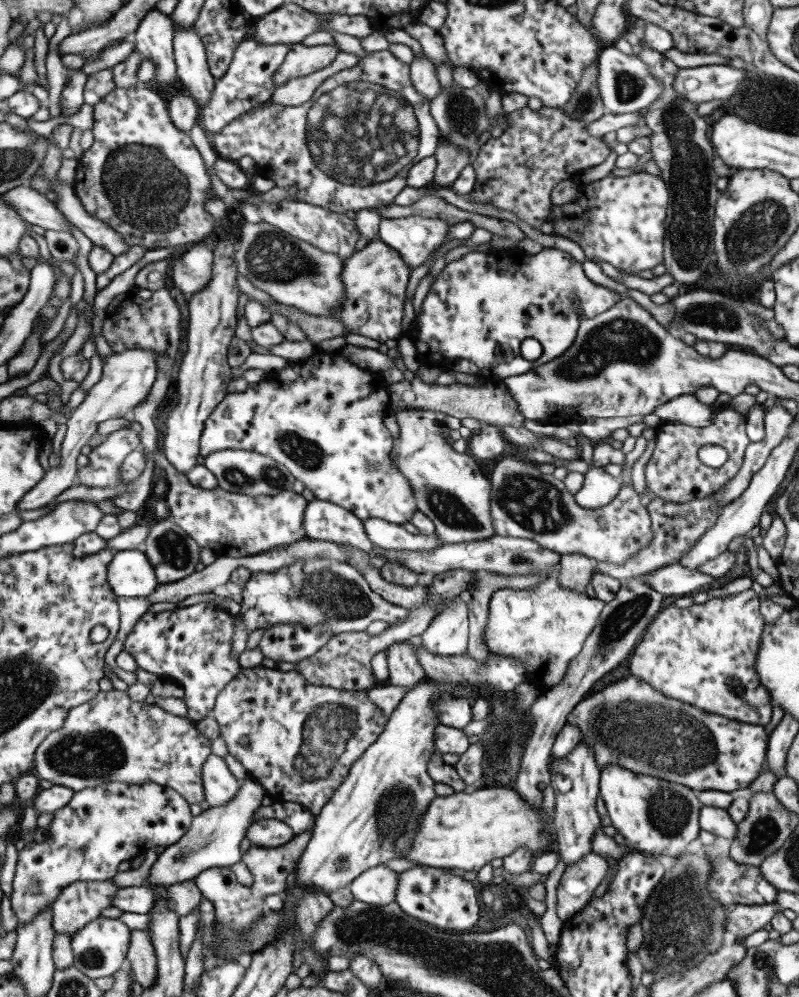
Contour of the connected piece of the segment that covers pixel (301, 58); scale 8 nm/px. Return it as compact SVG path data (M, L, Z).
M294 43L287 52L285 61L281 67L273 74L273 85L280 88L284 82L291 78L306 76L317 70L326 68L337 58L337 54L342 51L338 44L317 45L307 47L301 43Z

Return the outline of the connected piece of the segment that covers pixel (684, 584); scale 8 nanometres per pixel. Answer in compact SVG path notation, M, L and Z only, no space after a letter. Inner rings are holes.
M679 562L660 567L642 578L646 584L664 596L683 596L695 593L700 588L703 590L704 586L711 588L712 582L716 579L696 569L690 570Z

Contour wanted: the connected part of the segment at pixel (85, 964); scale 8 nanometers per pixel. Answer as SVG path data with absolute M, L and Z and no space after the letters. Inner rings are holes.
M98 917L84 928L75 932L71 938L73 966L88 978L99 979L113 976L127 966L127 952L131 941L131 928L122 919Z

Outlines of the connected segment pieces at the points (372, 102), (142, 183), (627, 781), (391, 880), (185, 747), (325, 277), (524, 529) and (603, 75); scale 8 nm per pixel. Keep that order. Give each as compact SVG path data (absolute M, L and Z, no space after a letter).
M388 49L378 52L371 52L363 59L360 59L352 68L341 70L339 73L329 76L315 90L310 102L300 106L286 106L269 99L258 106L242 113L238 118L229 122L218 133L206 133L206 138L218 158L228 159L232 162L238 162L240 158L249 156L256 161L257 171L255 176L262 176L268 180L274 181L276 187L288 188L296 185L298 193L295 202L302 202L308 205L324 208L334 213L346 213L354 211L357 213L363 209L376 209L382 205L390 205L398 194L407 186L408 171L423 158L433 156L439 146L439 128L431 115L431 106L429 100L420 94L412 84L410 78L410 66L405 65L399 59L396 59Z
M137 85L131 86L130 88L116 87L93 107L93 127L91 131L94 140L92 142L92 147L89 147L78 161L78 168L76 168L76 176L73 183L74 193L76 193L76 197L78 197L80 203L82 203L84 210L90 213L92 217L102 220L102 222L106 223L110 228L118 231L122 235L124 242L127 242L128 246L131 247L134 246L134 244L138 244L138 246L145 247L146 251L154 250L154 248L180 248L184 244L202 242L206 236L212 234L216 226L216 220L214 216L204 208L206 199L208 199L210 193L213 192L210 174L208 174L208 170L204 167L204 160L189 138L188 133L178 130L178 128L172 124L167 104L158 95L157 90L150 85Z
M607 765L600 771L599 793L605 802L607 814L612 826L624 836L627 846L631 850L638 850L647 854L664 854L664 856L678 856L686 850L686 846L699 836L699 810L701 802L698 792L670 783L655 776L636 774L618 765Z
M377 864L362 872L348 887L355 900L373 906L385 906L395 902L399 876L399 872Z
M112 690L100 692L92 701L69 710L64 726L51 732L36 749L33 773L39 779L50 780L54 785L75 791L113 782L154 782L177 790L190 804L200 804L205 799L202 767L210 757L210 746L210 740L196 729L194 721L187 715L176 716L145 701L132 702L127 692Z
M245 222L240 228L238 237L235 250L235 265L238 274L248 279L256 288L268 293L274 301L318 316L333 316L339 309L346 289L344 289L344 280L342 280L344 259L338 254L324 252L317 246L300 240L266 222L258 222L258 224Z
M515 456L506 457L502 459L492 471L492 476L490 476L490 482L492 483L490 504L491 504L491 517L493 518L493 527L496 535L504 535L505 537L518 537L518 538L528 538L528 540L533 540L543 546L544 548L549 548L558 554L582 554L586 556L588 559L593 559L597 562L613 562L616 565L626 564L629 560L631 560L631 556L635 556L635 554L644 548L653 538L654 533L651 527L651 518L649 513L647 512L647 507L645 505L645 501L642 499L642 496L636 493L636 490L632 485L622 485L619 493L614 497L614 500L603 506L599 509L585 509L583 506L580 506L574 498L574 495L571 492L566 490L565 484L563 481L560 481L554 477L553 474L543 474L538 464L534 462L522 460Z
M612 44L601 49L596 63L601 100L608 112L612 114L626 114L627 112L637 112L649 108L663 93L662 81L653 77L649 66L637 53L624 54Z

